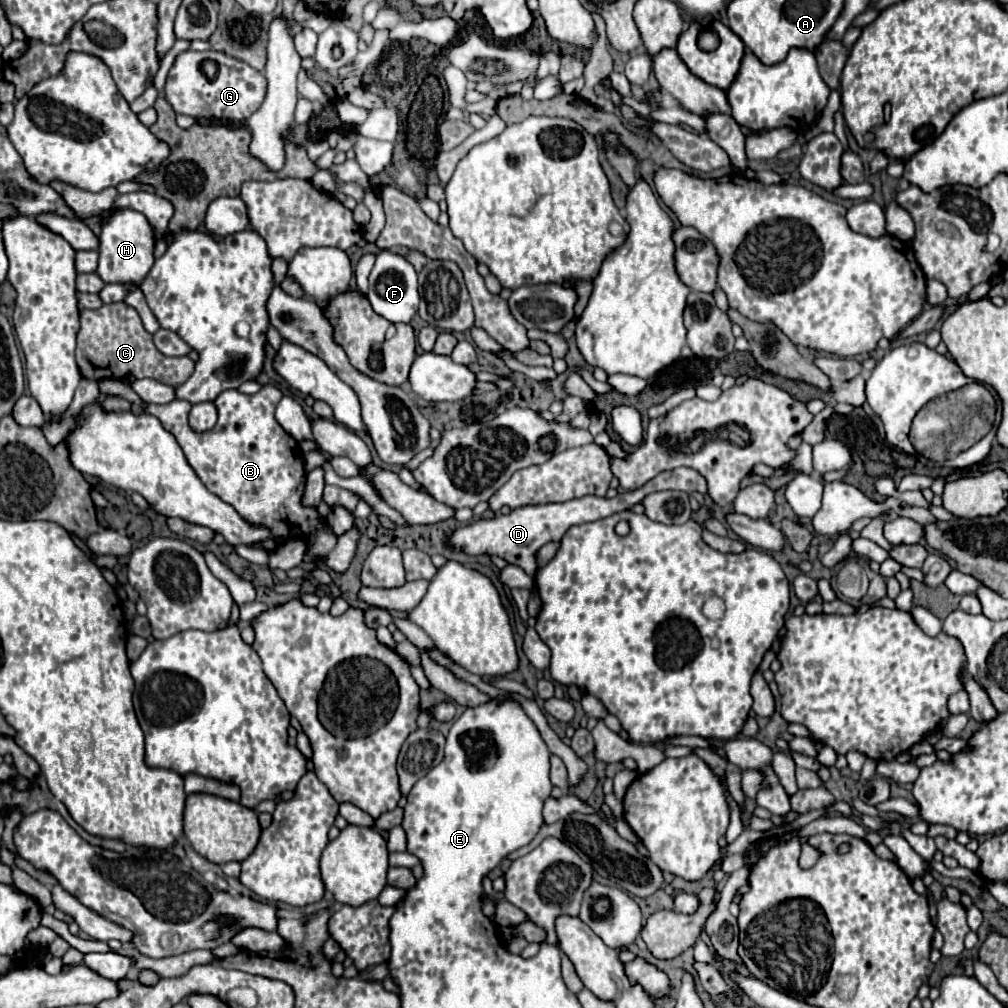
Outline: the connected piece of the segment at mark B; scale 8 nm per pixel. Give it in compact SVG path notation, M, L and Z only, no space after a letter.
M264 385L256 395L244 395L236 389L220 393L214 401L218 407L218 423L204 433L192 431L188 425L190 403L172 401L170 405L148 405L146 413L160 419L182 447L190 467L202 483L230 503L238 515L250 523L266 525L274 537L288 541L294 537L308 539L320 523L320 515L312 507L302 507L300 497L306 485L302 449L274 419L274 409L282 399L282 391L274 385Z

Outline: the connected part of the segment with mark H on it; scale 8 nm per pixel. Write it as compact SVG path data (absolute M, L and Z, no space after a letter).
M114 207L106 223L102 225L100 233L100 259L98 259L98 269L96 273L104 283L118 283L118 281L130 281L130 283L140 283L142 277L150 271L154 265L154 229L150 227L148 219L134 211L134 209L124 209L124 207Z

